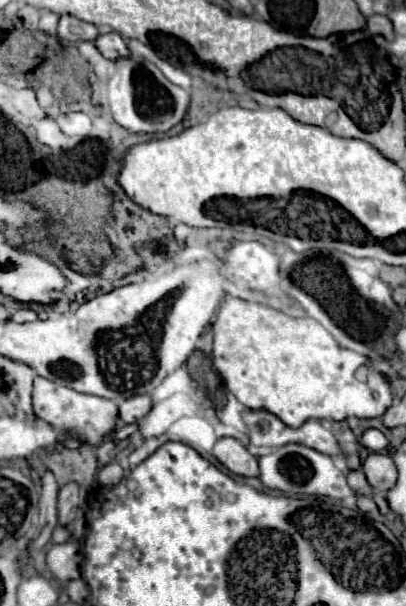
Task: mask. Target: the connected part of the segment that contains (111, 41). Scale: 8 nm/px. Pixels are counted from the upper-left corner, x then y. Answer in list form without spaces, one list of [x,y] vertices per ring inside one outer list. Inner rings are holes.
[[[105,32],[105,34],[101,34],[97,38],[95,46],[99,48],[99,52],[103,52],[103,56],[107,60],[115,60],[115,52],[117,52],[117,56],[125,56],[125,58],[129,58],[129,54],[131,54],[127,50],[127,46],[125,46],[125,40],[117,32]]]

